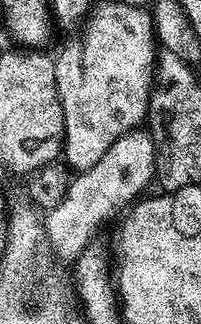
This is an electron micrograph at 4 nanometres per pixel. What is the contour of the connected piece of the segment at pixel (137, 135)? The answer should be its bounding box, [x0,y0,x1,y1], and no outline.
[43,129,159,260]

